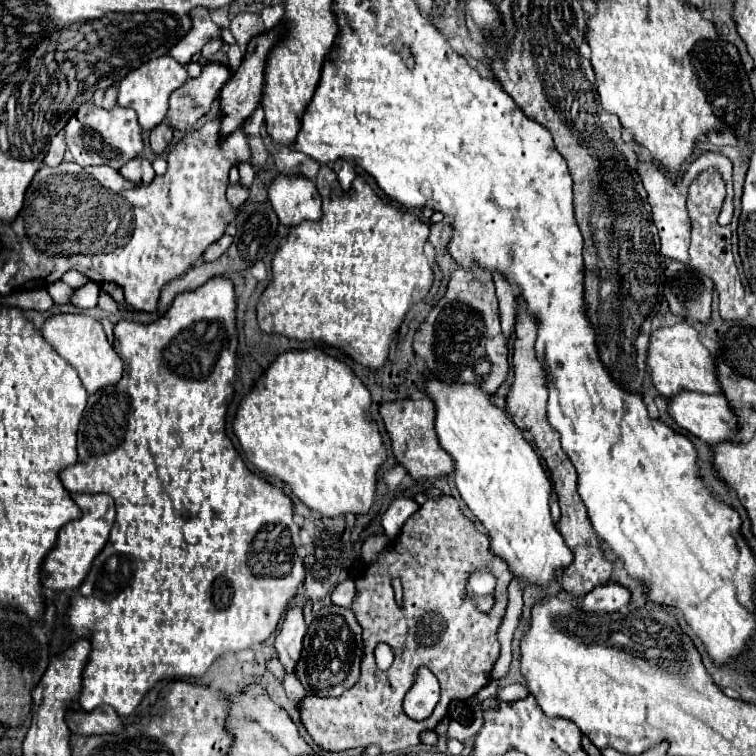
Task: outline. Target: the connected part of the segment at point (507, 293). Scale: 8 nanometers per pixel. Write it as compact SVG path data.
M494 275L494 283L496 283L496 295L500 301L500 319L502 319L502 333L504 337L510 341L510 337L514 335L514 327L516 327L516 309L518 309L518 297L514 295L510 283L506 283L506 279L498 279L498 275Z

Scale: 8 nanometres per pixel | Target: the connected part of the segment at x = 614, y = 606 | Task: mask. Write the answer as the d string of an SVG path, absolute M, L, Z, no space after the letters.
M618 583L598 585L590 593L578 599L578 607L584 613L614 613L628 605L630 591Z

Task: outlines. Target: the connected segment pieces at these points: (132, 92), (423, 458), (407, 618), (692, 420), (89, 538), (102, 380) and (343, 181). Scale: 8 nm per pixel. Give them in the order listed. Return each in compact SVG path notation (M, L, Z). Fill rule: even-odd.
M170 55L150 59L148 63L144 63L142 67L130 71L130 75L126 75L122 79L120 89L118 89L118 105L132 107L138 113L138 121L140 121L142 129L150 131L150 129L154 129L156 125L160 125L164 121L164 115L168 111L168 99L170 99L172 91L178 89L186 81L188 81L186 67L180 65L176 59L172 59Z
M404 399L402 403L392 401L380 407L380 415L392 439L394 455L398 463L404 465L414 479L436 479L454 471L454 459L450 457L450 453L446 455L446 451L438 443L438 435L434 429L434 419L436 419L434 411L436 407L432 399L420 399L420 401Z
M442 495L440 501L426 501L402 527L402 533L392 545L378 557L374 565L366 569L366 575L356 581L356 599L352 603L352 611L362 625L364 633L364 659L362 659L362 679L358 687L350 689L348 695L342 697L316 697L310 695L300 705L302 721L310 733L310 737L326 751L346 751L354 747L370 747L378 745L382 753L406 749L410 745L420 743L420 733L426 729L434 729L444 715L448 713L448 705L452 701L468 701L482 687L488 685L494 663L500 655L500 643L496 639L496 629L504 617L508 603L508 585L512 581L510 569L496 555L490 555L490 543L484 533L476 529L476 525L460 511L458 503L450 495ZM476 571L488 571L496 577L494 589L494 607L490 611L480 611L472 593L468 591L468 579ZM398 577L404 585L402 603L396 601L390 581ZM378 641L386 641L394 649L394 663L388 671L380 671L374 661L374 647ZM428 667L440 681L440 701L434 713L426 719L426 723L418 723L410 719L402 711L402 699L410 691L416 681L418 669Z
M686 391L686 393L674 395L674 399L670 399L668 413L680 427L684 427L690 433L694 433L696 437L704 439L708 445L718 445L722 441L730 441L734 437L734 433L740 431L738 417L736 417L734 409L730 407L726 395L702 395L702 393Z
M74 493L72 499L82 509L82 517L76 521L70 521L68 525L64 525L60 529L56 551L50 553L50 557L44 563L44 571L42 571L42 583L44 583L44 587L48 587L52 591L66 591L66 589L76 589L82 585L82 581L86 579L86 575L92 567L94 557L106 545L110 529L116 521L116 507L114 507L114 499L110 495Z
M52 315L42 325L42 337L80 373L80 379L86 391L92 395L106 385L114 385L122 379L122 365L120 357L108 343L100 321L88 315Z
M342 161L342 163L340 163L340 167L338 167L338 181L340 181L340 185L342 185L342 189L344 189L344 191L348 191L348 189L350 189L350 185L352 185L354 177L356 177L354 167L352 167L350 163Z

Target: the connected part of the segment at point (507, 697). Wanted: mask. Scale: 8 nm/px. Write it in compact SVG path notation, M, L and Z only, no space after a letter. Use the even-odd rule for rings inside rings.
M514 683L498 691L498 701L516 701L524 699L529 695L529 691L524 684Z

